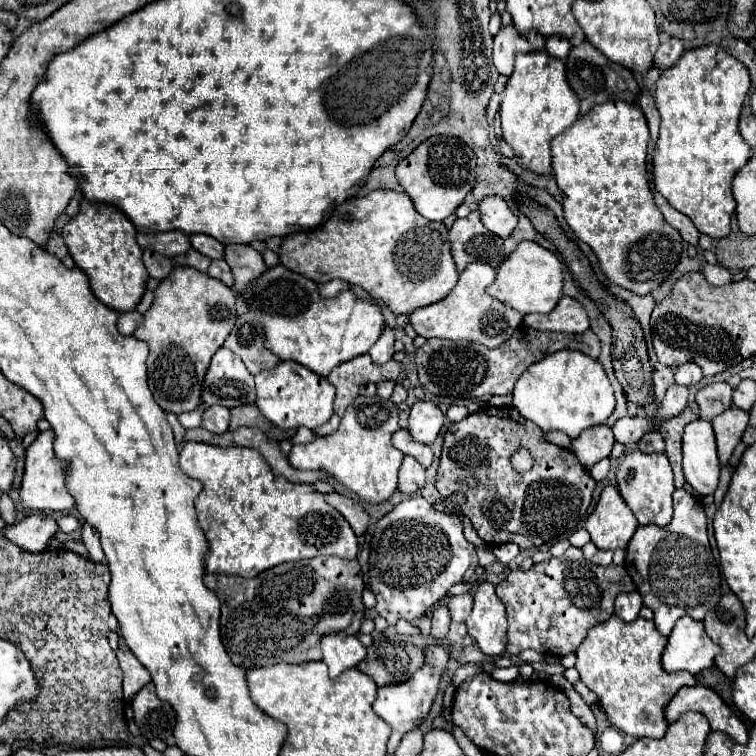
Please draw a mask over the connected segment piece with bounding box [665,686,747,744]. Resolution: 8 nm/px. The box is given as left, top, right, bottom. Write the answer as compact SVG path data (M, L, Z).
M689 686L681 688L673 700L665 706L665 720L673 722L683 712L699 712L707 718L711 730L719 730L729 734L735 742L747 744L747 728L741 720L731 712L731 708L711 690L705 686Z

